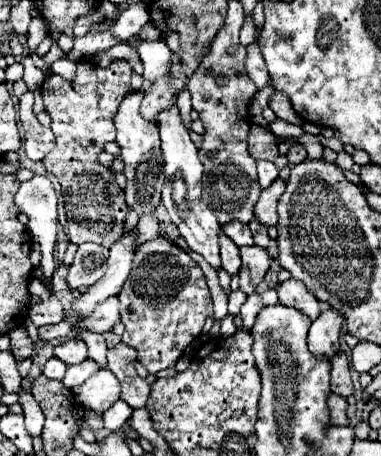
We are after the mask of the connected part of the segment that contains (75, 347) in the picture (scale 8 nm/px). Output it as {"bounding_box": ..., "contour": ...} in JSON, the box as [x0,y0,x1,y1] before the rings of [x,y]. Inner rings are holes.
{"bounding_box":[54,338,88,366],"contour":[[[72,338],[72,340],[66,340],[62,344],[58,344],[54,348],[54,356],[60,358],[62,362],[66,362],[68,366],[72,364],[78,364],[86,358],[88,350],[86,350],[86,344],[80,340],[80,338]]]}

